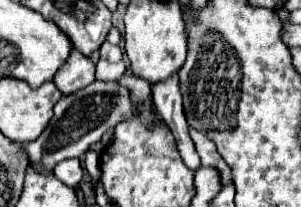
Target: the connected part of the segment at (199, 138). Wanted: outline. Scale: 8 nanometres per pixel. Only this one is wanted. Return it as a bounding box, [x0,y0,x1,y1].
[190,128,232,184]

